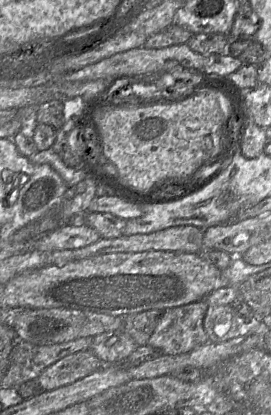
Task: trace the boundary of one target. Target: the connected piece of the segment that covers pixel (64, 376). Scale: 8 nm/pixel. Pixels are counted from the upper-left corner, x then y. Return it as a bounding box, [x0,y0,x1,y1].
[36,349,102,391]

